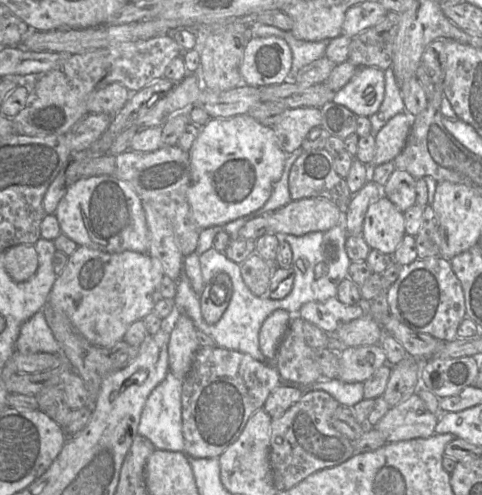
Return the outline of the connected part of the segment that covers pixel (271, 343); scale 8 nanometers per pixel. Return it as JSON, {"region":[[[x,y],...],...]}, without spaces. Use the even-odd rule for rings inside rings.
{"region":[[[278,309],[263,322],[259,333],[259,347],[267,360],[275,360],[278,347],[287,333],[292,316],[288,311]]]}

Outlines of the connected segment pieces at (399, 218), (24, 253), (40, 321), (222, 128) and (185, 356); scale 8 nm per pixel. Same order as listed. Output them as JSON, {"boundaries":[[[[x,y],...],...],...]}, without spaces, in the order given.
{"boundaries":[[[[385,195],[369,205],[362,236],[371,249],[392,256],[405,235],[404,214]]],[[[20,244],[3,253],[6,272],[16,283],[28,281],[38,270],[35,245]]],[[[42,311],[37,312],[22,325],[15,351],[24,355],[45,352],[62,356],[61,346]]],[[[248,113],[209,119],[188,153],[190,181],[186,196],[200,229],[226,224],[261,208],[281,178],[287,158],[277,144],[273,127],[262,125]]],[[[183,313],[170,335],[168,344],[169,371],[183,381],[199,348],[197,329],[192,319]]]]}

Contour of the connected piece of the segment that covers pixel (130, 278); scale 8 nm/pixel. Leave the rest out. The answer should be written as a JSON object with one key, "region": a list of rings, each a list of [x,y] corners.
{"region":[[[79,246],[57,277],[48,304],[63,312],[91,344],[111,348],[124,339],[134,322],[153,311],[164,275],[160,262],[149,253],[106,253]]]}

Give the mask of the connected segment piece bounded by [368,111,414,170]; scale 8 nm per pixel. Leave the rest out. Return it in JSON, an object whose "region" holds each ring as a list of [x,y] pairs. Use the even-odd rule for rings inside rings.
{"region":[[[404,111],[389,119],[375,135],[375,155],[368,164],[370,170],[393,161],[405,147],[414,116]]]}

